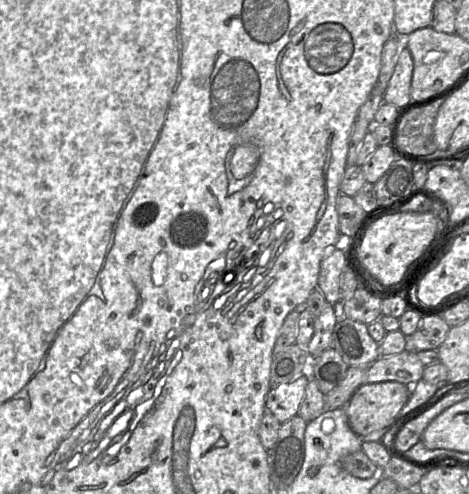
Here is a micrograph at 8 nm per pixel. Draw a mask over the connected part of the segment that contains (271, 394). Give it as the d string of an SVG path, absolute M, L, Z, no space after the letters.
M305 372L293 382L283 383L271 388L266 396L265 409L282 424L297 415L309 381L309 372Z

